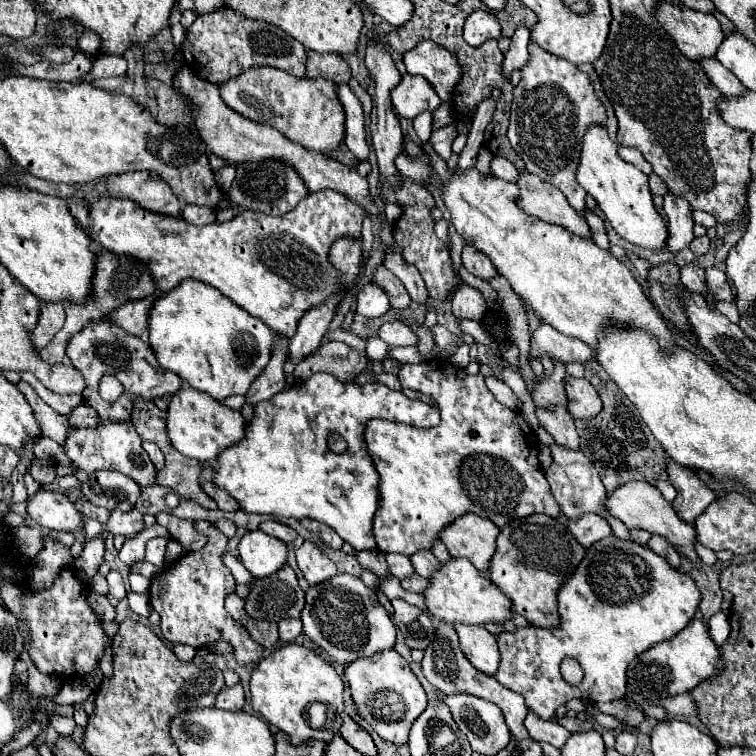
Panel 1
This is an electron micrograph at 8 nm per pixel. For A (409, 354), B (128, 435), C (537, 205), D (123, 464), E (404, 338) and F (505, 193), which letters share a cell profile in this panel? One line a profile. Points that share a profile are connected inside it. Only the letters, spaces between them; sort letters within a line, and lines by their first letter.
A
B D
C
E
F

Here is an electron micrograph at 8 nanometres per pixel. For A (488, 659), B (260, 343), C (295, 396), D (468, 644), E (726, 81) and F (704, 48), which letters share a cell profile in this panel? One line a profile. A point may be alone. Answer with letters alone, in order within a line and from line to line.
A D
B
C
E
F

